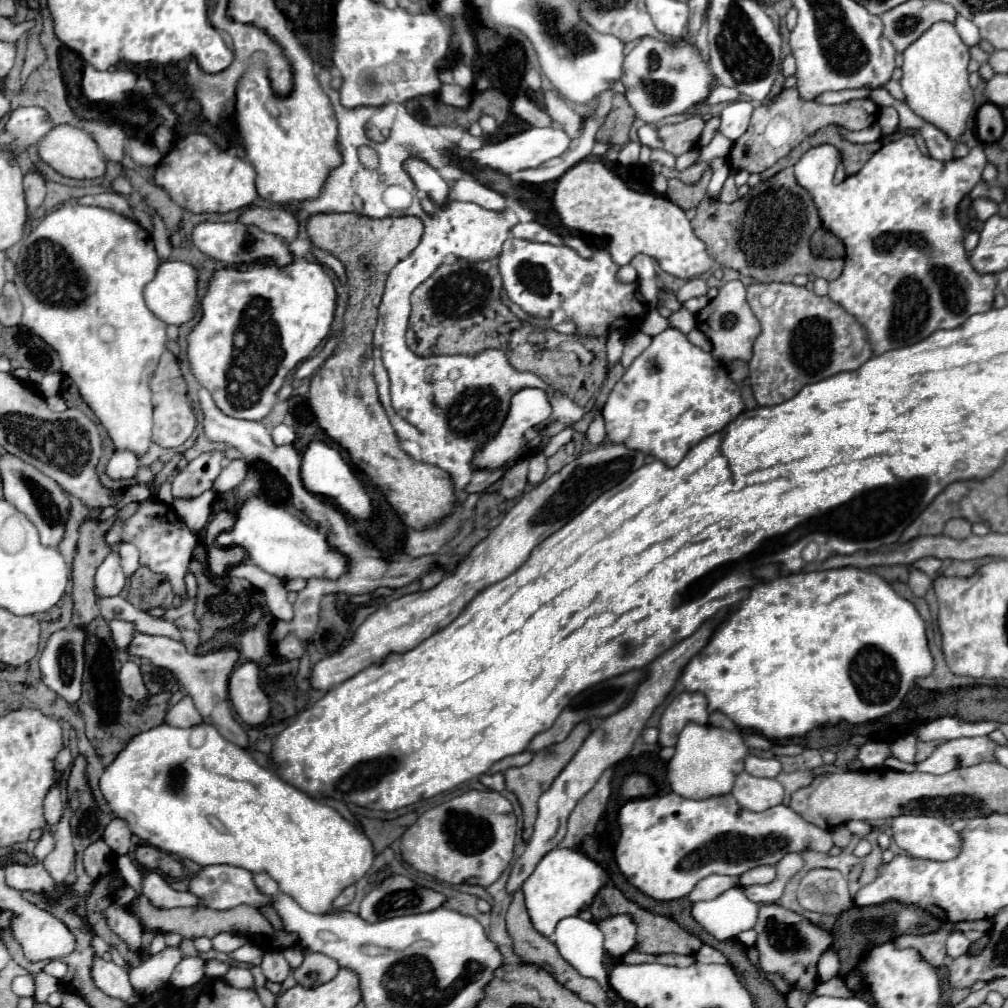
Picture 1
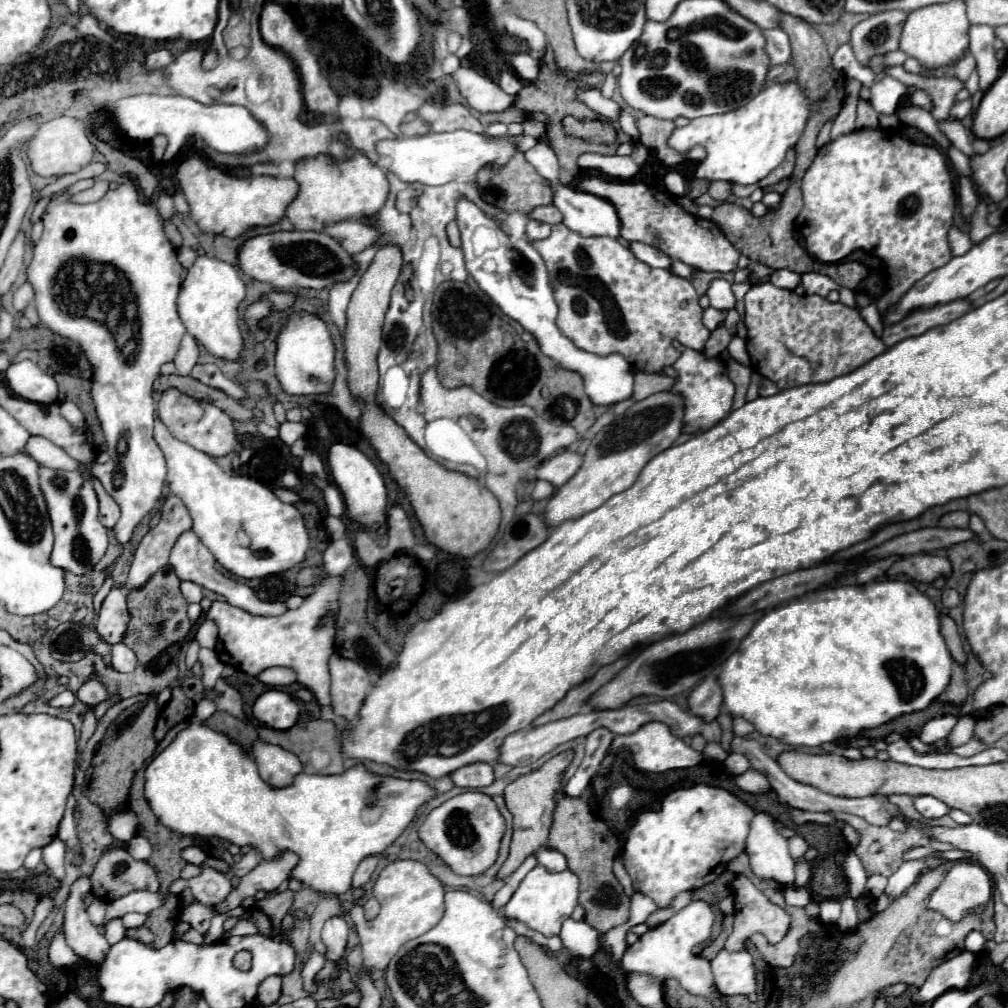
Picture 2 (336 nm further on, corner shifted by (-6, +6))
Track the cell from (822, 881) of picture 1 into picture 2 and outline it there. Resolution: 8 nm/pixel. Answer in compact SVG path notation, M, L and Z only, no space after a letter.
M826 899L822 903L818 903L820 907L820 919L822 923L836 923L838 915L840 915L840 903L834 899Z

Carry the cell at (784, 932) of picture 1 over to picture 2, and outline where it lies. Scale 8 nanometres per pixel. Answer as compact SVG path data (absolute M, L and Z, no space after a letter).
M738 875L734 881L732 881L732 887L734 887L734 901L736 901L736 921L734 921L734 931L732 935L726 939L726 949L728 951L736 951L738 947L742 947L754 933L764 933L766 939L770 943L778 943L786 933L788 933L788 927L790 927L790 915L774 905L762 891L758 891L754 887L754 883L744 877L744 875Z

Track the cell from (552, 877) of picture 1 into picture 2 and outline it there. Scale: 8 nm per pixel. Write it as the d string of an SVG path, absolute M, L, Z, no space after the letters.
M534 867L518 885L512 899L502 909L506 919L516 919L530 929L542 933L544 937L552 937L560 933L562 923L572 915L574 907L578 905L578 877L572 871L562 873L548 873L544 867Z

